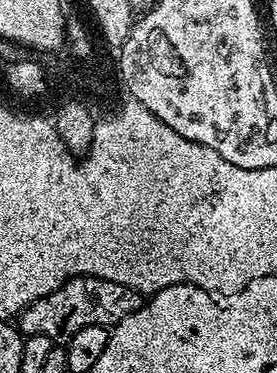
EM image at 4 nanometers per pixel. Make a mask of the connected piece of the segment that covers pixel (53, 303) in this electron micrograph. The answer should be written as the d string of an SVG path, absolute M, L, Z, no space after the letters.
M74 276L71 280L53 290L45 298L37 298L24 308L17 317L17 327L24 337L33 334L45 334L52 342L66 342L85 326L101 326L112 329L121 323L129 314L133 314L145 302L144 297L134 288L102 280L96 276Z

